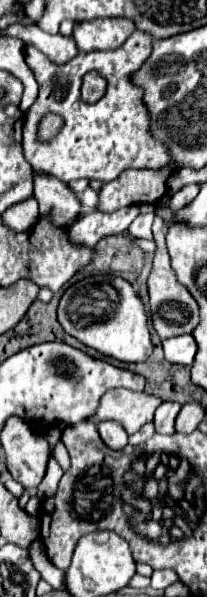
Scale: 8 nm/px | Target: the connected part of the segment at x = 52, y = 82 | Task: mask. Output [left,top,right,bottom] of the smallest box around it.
[23,31,169,183]

